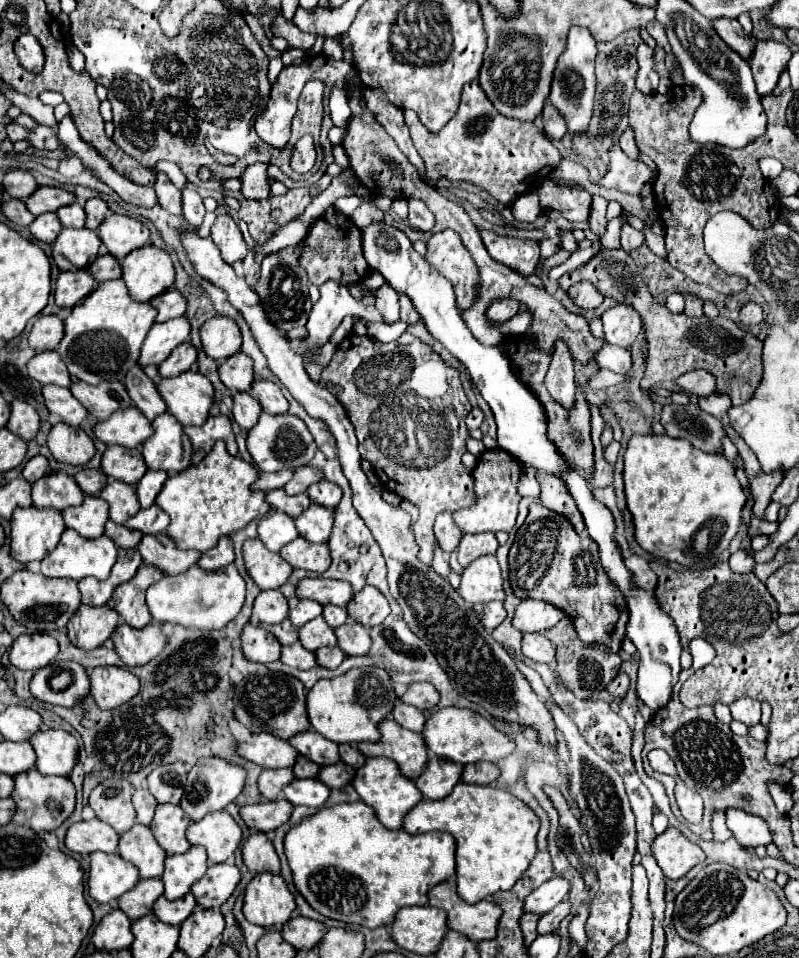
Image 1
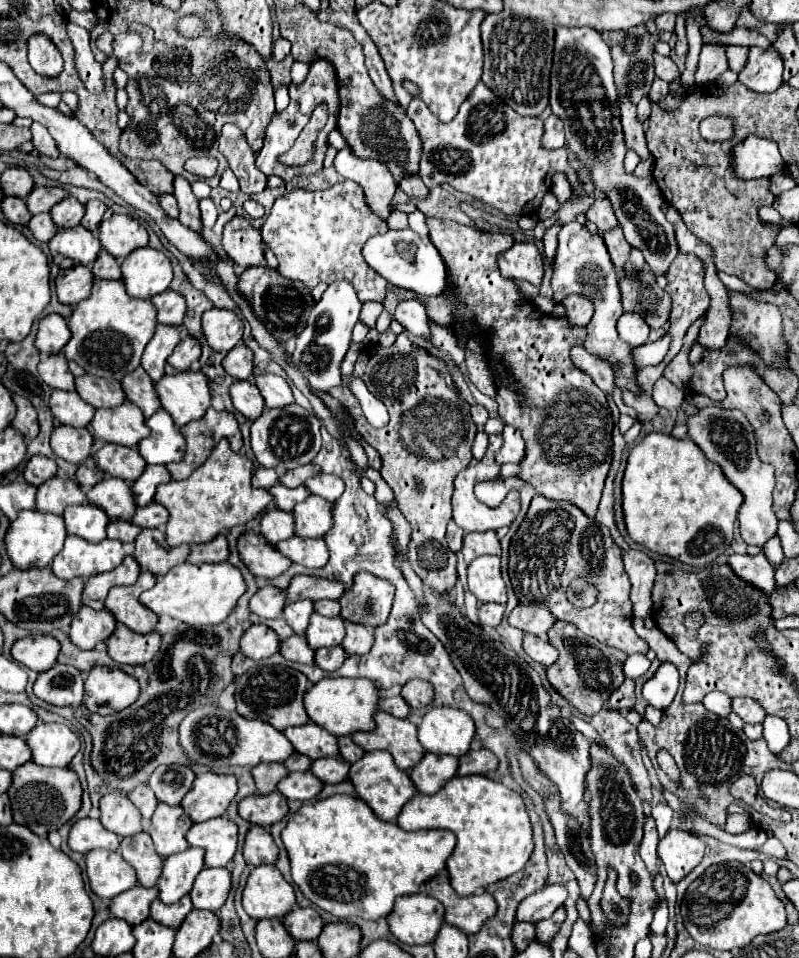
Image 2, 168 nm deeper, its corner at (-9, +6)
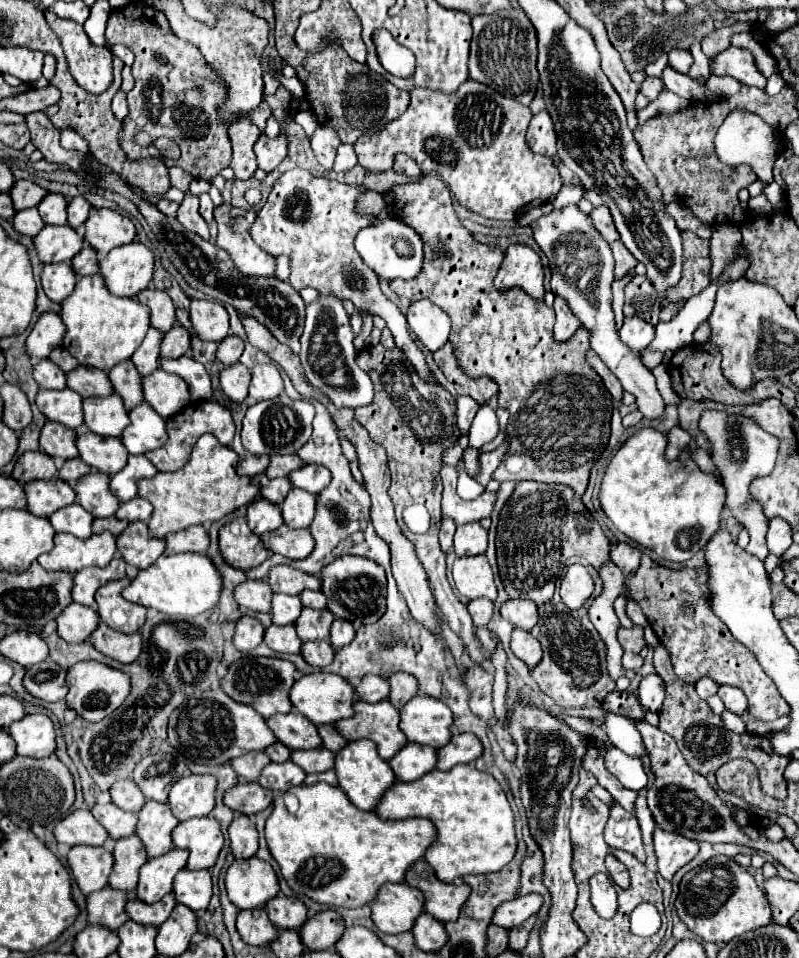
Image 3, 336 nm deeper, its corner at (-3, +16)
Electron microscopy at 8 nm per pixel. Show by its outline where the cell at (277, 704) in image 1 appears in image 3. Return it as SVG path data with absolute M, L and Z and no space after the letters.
M243 656L235 660L229 668L227 674L221 678L221 688L237 702L253 706L263 718L269 718L279 712L291 712L293 704L289 700L289 688L295 682L295 666L289 660L279 660L279 658L251 658Z

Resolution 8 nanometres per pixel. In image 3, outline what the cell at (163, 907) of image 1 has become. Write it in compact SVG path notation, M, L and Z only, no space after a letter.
M169 894L163 900L159 900L157 904L141 904L139 900L129 900L129 904L125 906L125 912L127 912L129 920L157 928L161 922L165 922L169 918L173 906L175 906L175 900L173 900L173 894Z

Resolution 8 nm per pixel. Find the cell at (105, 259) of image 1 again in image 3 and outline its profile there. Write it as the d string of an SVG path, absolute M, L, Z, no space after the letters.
M83 246L83 250L73 256L71 260L71 268L77 276L91 276L99 272L99 264L97 264L97 252L93 252L93 248Z

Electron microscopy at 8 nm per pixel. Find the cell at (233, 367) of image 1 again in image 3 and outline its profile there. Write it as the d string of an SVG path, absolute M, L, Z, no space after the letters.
M229 334L227 338L223 338L219 342L217 360L221 360L225 366L231 366L231 364L235 364L239 360L241 352L243 352L243 340L233 336L233 334Z

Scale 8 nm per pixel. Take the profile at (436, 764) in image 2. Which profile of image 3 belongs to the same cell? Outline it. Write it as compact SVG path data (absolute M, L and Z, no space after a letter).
M405 744L391 760L389 766L395 772L397 780L401 782L413 782L421 776L425 776L429 770L435 768L437 762L437 750L435 748L425 748L421 744Z

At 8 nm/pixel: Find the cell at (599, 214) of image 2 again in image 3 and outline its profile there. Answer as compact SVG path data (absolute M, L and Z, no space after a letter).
M607 206L593 208L591 218L593 218L595 228L601 232L601 236L603 236L607 242L615 242L615 240L619 240L619 232L617 232L617 228L615 228L615 224L613 224L613 218L611 218Z

